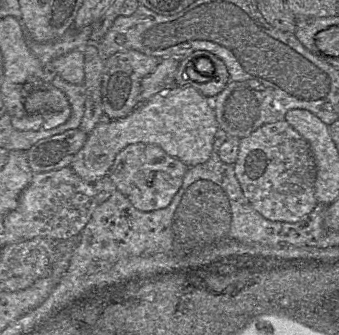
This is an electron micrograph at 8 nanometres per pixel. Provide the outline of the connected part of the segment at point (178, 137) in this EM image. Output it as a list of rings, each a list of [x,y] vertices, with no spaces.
[[[172,86],[154,95],[145,103],[140,103],[130,114],[120,119],[104,119],[88,134],[88,138],[69,165],[70,168],[84,181],[95,183],[107,176],[117,154],[126,146],[136,143],[153,144],[162,148],[169,156],[183,162],[188,167],[206,162],[212,152],[218,125],[210,100],[196,89],[188,86]]]

